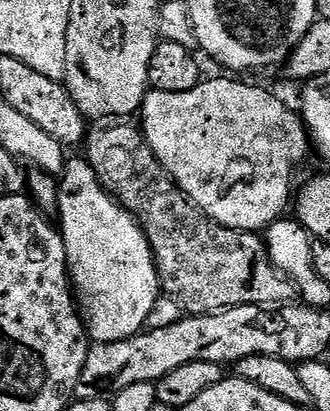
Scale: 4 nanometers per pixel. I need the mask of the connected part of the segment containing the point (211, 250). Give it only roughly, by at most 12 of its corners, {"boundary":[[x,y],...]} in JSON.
{"boundary":[[136,123],[83,156],[144,230],[182,313],[280,306],[264,239],[200,212]]}

